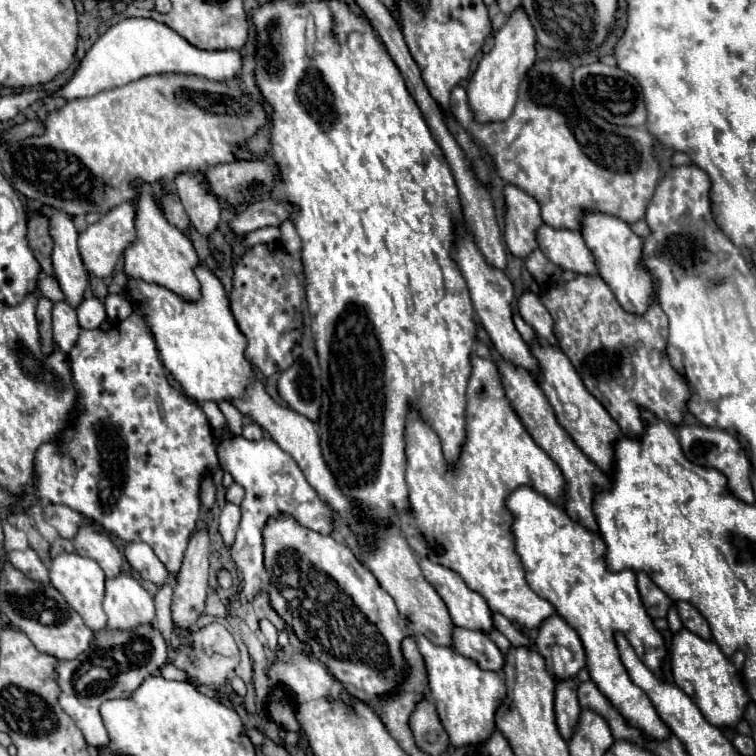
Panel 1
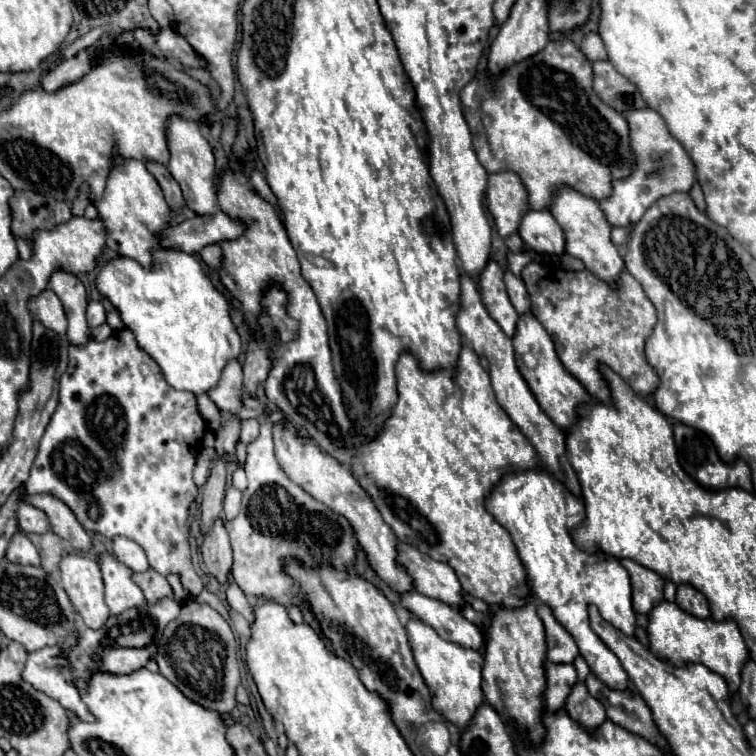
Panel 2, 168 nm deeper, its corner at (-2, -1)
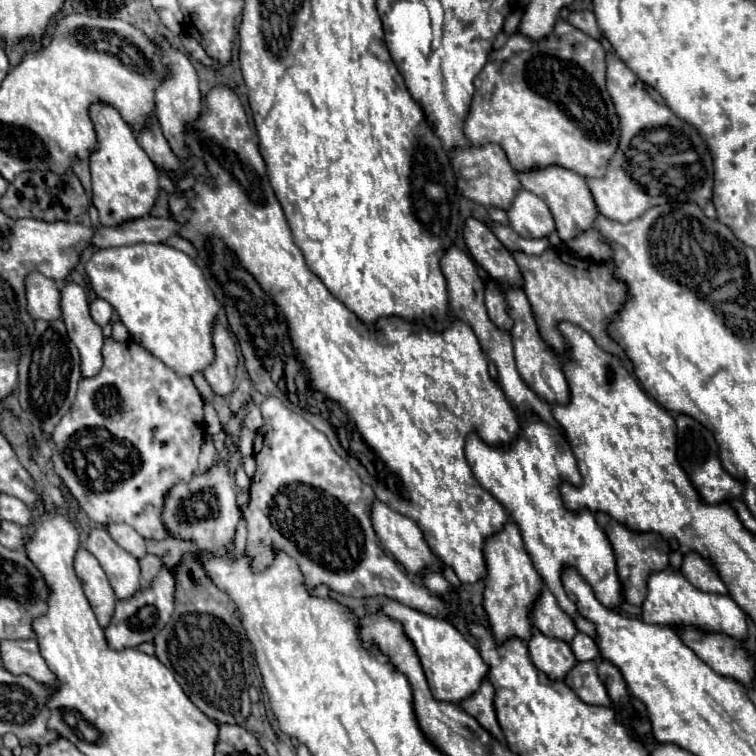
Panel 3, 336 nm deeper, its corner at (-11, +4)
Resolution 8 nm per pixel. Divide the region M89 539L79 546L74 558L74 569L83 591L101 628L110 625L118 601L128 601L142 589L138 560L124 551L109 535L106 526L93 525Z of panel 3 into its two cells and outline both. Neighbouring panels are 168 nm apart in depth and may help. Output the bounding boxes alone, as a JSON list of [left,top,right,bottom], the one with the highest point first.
[[82,525,143,601],[74,545,118,628]]

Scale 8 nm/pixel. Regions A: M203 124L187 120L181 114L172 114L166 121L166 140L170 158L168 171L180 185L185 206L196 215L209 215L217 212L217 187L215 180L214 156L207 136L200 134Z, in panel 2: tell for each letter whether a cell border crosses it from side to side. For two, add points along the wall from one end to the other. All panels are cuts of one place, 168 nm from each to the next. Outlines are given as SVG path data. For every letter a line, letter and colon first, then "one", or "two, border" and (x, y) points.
A: one

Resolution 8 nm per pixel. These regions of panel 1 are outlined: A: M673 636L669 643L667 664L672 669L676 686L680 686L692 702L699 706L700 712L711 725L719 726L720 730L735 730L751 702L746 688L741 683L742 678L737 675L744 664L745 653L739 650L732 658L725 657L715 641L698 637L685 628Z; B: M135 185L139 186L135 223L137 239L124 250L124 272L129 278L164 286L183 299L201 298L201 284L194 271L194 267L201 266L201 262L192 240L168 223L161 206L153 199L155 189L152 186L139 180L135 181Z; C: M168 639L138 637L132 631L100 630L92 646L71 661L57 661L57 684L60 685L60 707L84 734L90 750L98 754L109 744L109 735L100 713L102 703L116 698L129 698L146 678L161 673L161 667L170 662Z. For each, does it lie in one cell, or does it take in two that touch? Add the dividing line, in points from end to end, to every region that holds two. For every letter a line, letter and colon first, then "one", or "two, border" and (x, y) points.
A: one
B: one
C: one

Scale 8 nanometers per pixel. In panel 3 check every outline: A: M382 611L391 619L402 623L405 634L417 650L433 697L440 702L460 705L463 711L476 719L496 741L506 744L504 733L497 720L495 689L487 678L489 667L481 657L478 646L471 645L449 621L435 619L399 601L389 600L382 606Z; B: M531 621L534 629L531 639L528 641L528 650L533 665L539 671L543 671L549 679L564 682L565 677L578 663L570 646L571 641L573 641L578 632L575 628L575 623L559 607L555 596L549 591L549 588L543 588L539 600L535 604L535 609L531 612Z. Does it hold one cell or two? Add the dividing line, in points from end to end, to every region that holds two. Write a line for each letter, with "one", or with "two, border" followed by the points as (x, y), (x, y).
A: two, border (487, 680), (474, 693), (460, 704)
B: two, border (534, 628), (547, 636), (563, 640), (569, 644)

